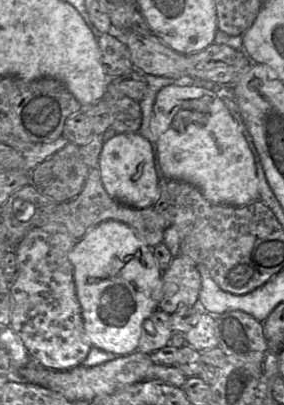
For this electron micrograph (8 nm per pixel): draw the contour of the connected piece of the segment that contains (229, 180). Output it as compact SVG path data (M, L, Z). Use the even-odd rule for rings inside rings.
M193 85L163 87L153 105L151 130L166 180L189 183L217 205L241 207L259 200L253 154L237 122L215 92Z

